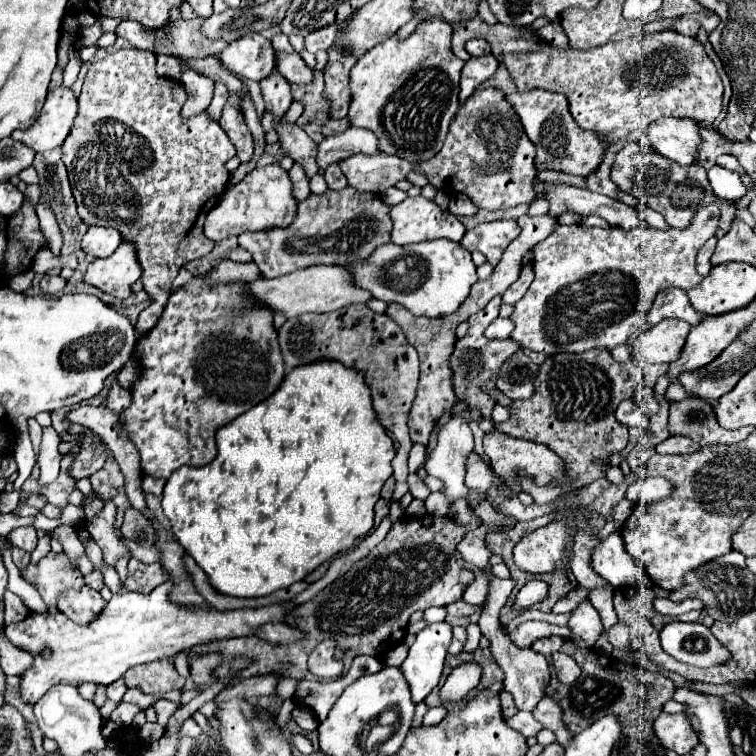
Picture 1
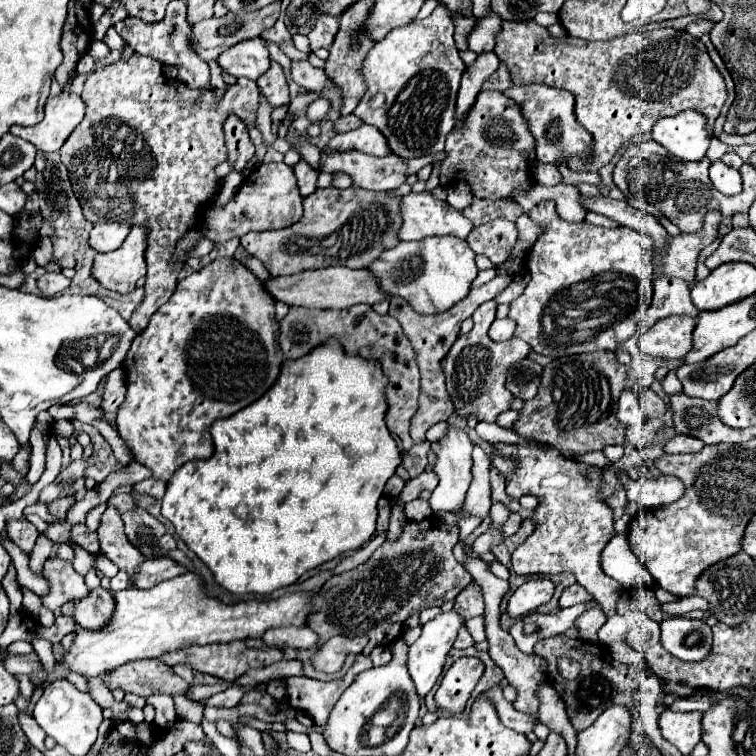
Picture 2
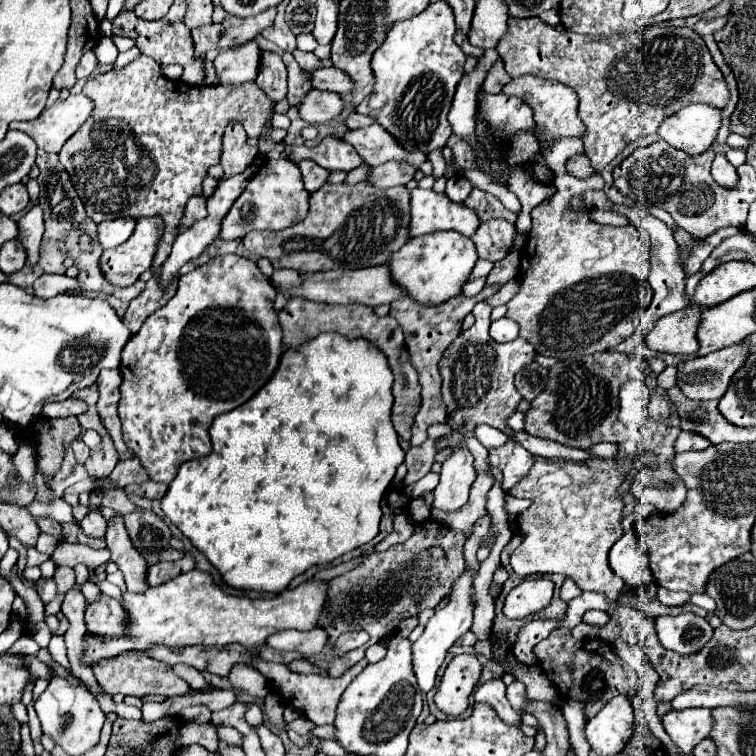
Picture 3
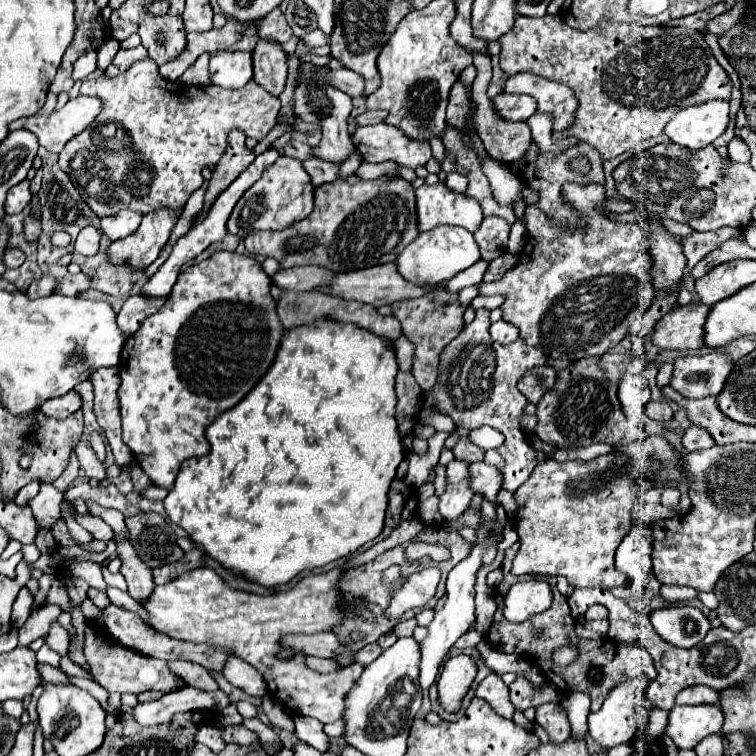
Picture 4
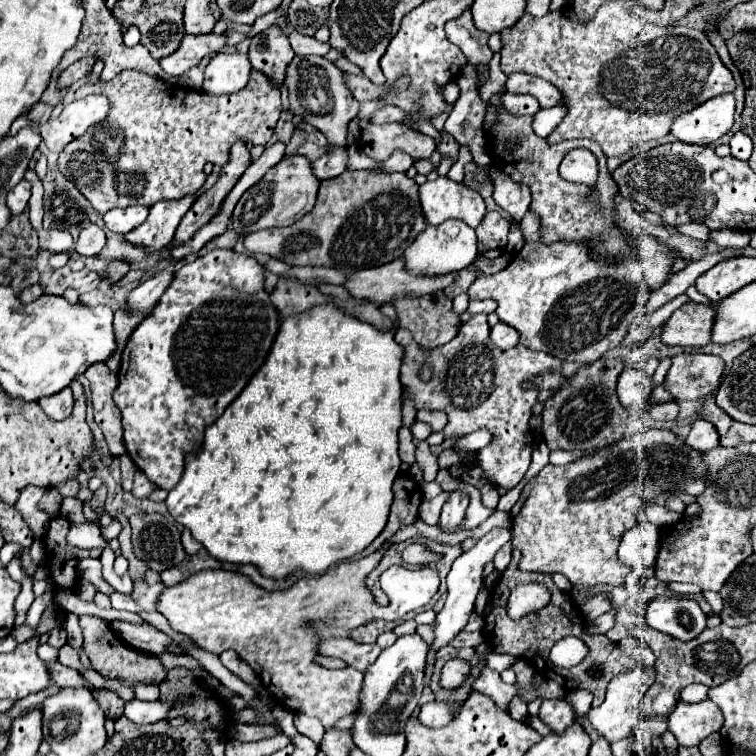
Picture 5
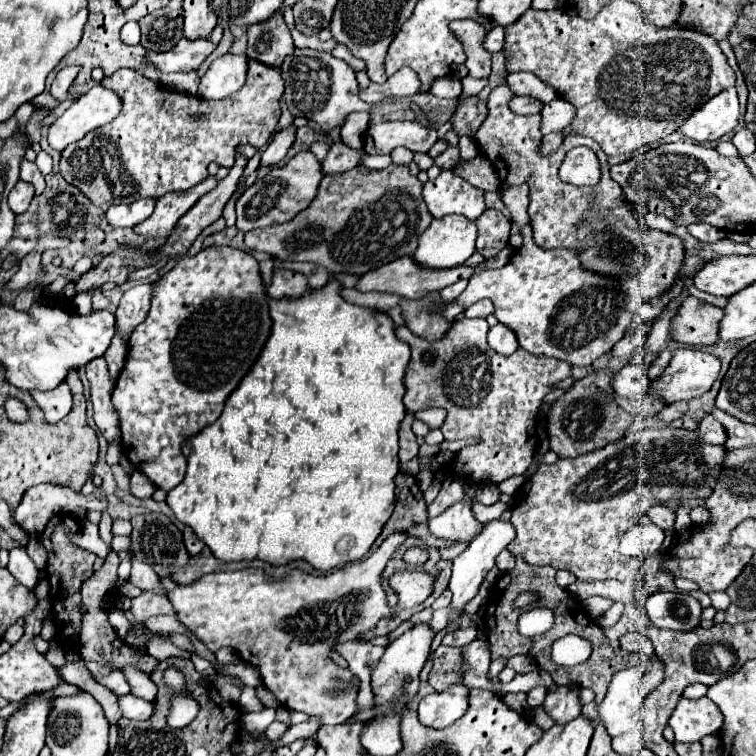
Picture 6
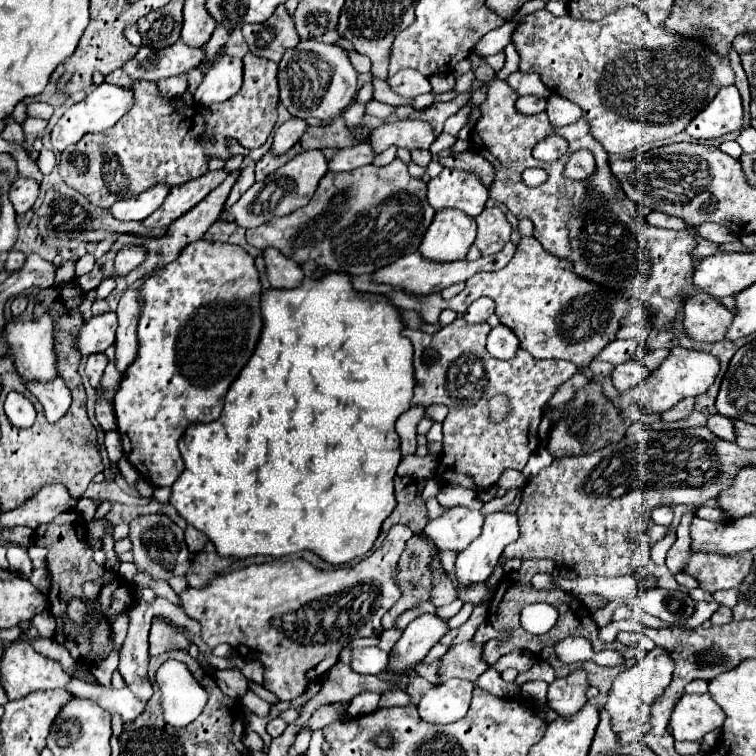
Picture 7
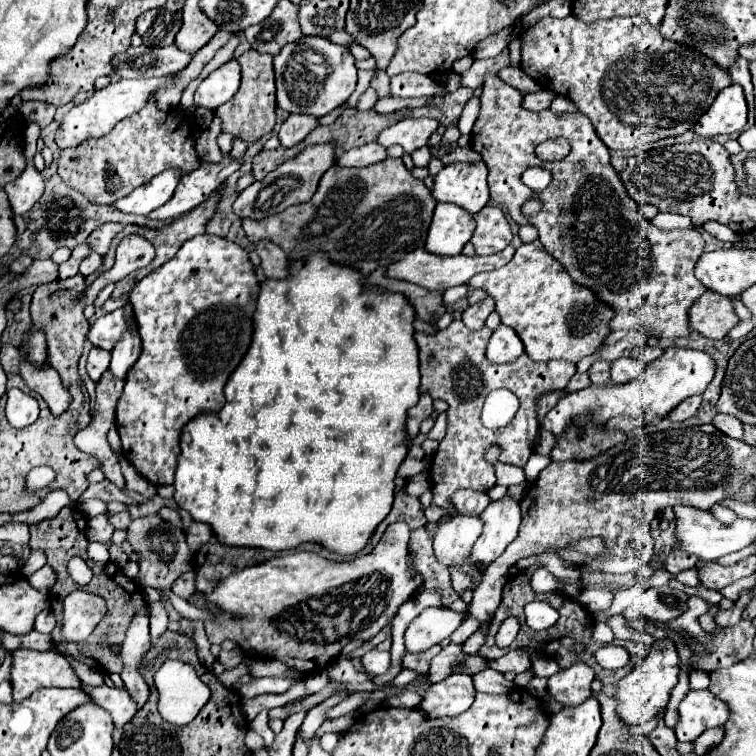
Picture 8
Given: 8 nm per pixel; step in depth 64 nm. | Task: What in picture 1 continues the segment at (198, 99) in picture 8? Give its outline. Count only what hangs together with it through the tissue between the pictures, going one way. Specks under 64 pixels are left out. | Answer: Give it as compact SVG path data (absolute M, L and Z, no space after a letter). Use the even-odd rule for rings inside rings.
M262 34L240 36L226 44L220 58L228 70L256 82L268 78L274 70L274 48Z

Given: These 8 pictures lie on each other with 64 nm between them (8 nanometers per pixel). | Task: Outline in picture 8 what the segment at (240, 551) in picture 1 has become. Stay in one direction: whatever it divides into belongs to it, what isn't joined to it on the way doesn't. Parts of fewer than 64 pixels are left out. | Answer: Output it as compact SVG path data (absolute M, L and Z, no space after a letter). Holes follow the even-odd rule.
M308 256L308 260L292 262L292 280L266 280L262 284L254 324L256 332L252 334L252 348L246 352L240 368L236 368L224 388L226 404L220 414L200 414L182 430L182 452L174 480L174 500L178 508L190 512L194 522L208 524L214 536L226 546L280 552L292 550L304 542L316 542L340 556L352 556L368 544L376 526L388 516L394 500L396 470L408 454L404 442L404 418L408 408L412 408L412 404L416 404L420 398L418 348L414 342L414 308L402 294L390 294L380 288L364 286L360 272L352 272L352 268L336 268L334 264L328 264L324 256Z

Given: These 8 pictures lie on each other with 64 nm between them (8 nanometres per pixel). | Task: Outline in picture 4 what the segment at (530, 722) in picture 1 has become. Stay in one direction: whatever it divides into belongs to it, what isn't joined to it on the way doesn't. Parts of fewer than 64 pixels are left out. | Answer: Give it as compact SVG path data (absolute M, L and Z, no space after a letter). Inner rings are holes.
M490 674L482 680L482 684L478 686L476 690L476 696L486 700L498 714L502 714L504 718L510 718L514 716L514 706L508 698L508 686L502 682L502 678L498 674Z

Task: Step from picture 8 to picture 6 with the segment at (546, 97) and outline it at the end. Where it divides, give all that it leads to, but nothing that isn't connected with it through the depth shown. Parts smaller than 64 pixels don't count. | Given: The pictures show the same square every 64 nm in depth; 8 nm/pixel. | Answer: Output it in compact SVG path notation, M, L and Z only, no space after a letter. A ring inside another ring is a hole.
M514 96L508 106L512 108L512 112L516 114L540 114L542 110L542 104L536 100L536 98L530 98L530 96Z

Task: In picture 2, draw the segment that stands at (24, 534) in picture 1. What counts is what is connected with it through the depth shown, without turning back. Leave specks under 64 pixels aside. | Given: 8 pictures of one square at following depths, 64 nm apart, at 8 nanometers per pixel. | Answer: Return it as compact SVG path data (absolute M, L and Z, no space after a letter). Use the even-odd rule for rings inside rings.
M24 518L22 520L8 520L8 538L24 552L32 552L36 538L38 538L38 530L30 522L26 522Z

